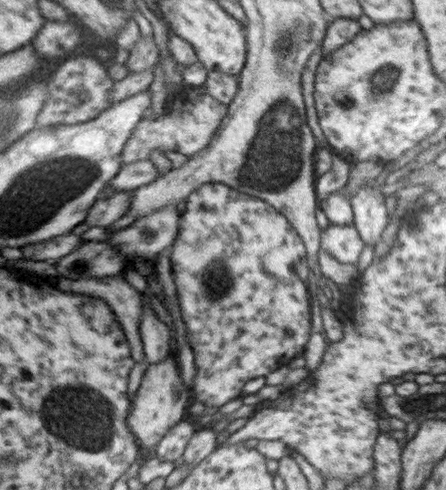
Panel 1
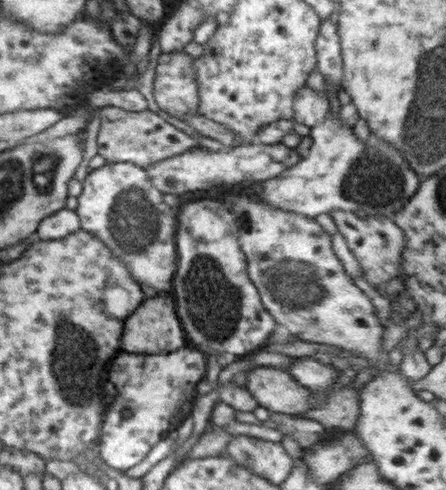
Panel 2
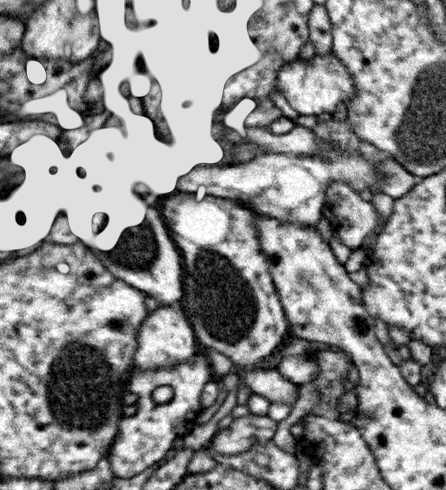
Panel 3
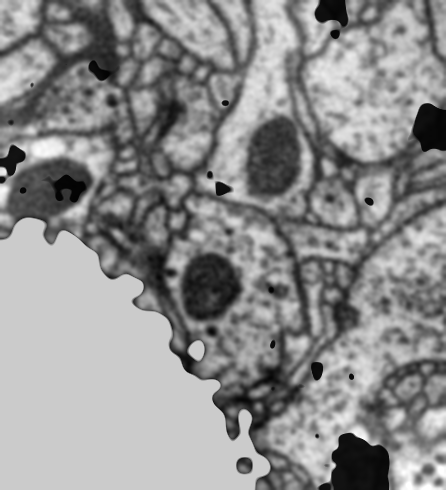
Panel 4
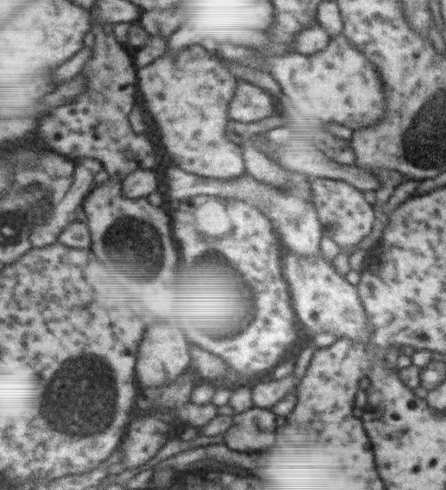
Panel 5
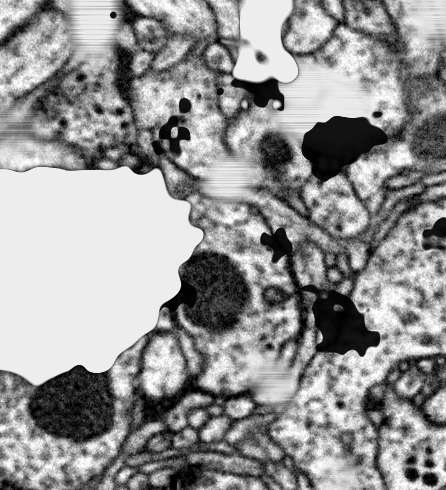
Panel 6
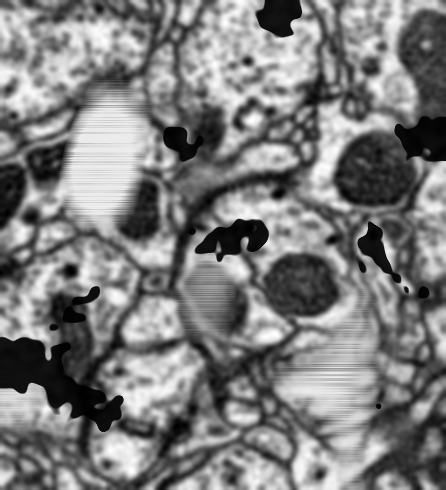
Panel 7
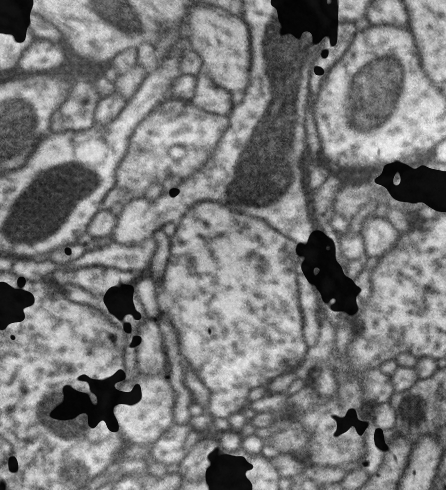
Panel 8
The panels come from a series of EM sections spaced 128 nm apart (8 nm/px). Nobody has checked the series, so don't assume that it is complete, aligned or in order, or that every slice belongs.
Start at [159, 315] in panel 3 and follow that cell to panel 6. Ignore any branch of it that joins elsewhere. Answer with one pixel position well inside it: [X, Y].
[163, 374]

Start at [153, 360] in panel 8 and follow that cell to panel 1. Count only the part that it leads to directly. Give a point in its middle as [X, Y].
[155, 339]

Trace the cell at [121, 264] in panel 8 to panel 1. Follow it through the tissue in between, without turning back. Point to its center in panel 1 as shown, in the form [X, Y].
[147, 236]

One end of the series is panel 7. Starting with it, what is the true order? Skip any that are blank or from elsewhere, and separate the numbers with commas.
7, 2, 3, 5, 6, 4, 1, 8

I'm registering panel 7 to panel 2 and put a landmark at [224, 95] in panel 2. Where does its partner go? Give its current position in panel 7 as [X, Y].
[223, 89]

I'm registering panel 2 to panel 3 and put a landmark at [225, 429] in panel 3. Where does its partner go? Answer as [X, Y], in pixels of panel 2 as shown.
[216, 426]

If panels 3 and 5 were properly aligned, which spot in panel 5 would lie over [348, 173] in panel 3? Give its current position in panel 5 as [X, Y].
[347, 179]

